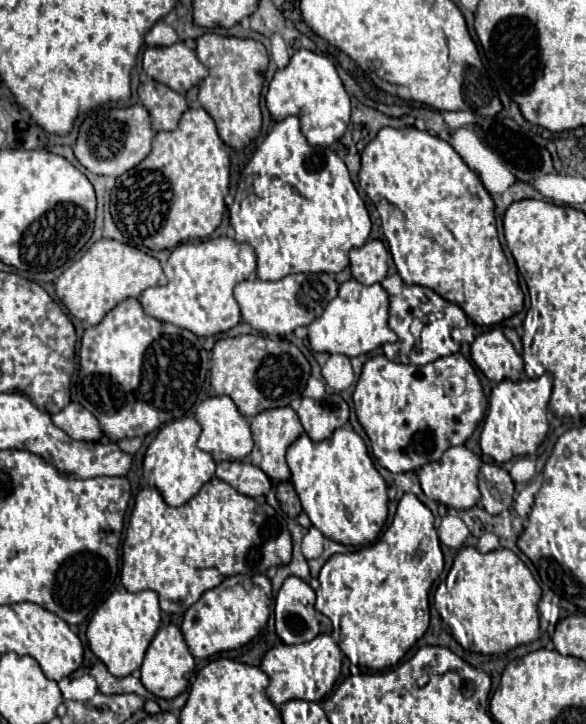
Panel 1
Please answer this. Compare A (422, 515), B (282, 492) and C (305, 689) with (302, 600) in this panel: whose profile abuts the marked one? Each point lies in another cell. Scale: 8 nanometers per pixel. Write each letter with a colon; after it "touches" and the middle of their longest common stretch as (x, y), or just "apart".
A: touches (322, 613)
B: apart
C: touches (304, 641)

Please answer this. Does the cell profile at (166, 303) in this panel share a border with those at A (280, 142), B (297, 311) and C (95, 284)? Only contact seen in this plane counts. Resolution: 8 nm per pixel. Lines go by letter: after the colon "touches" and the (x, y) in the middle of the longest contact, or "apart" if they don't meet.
A: touches (251, 247)
B: touches (235, 298)
C: touches (150, 287)

